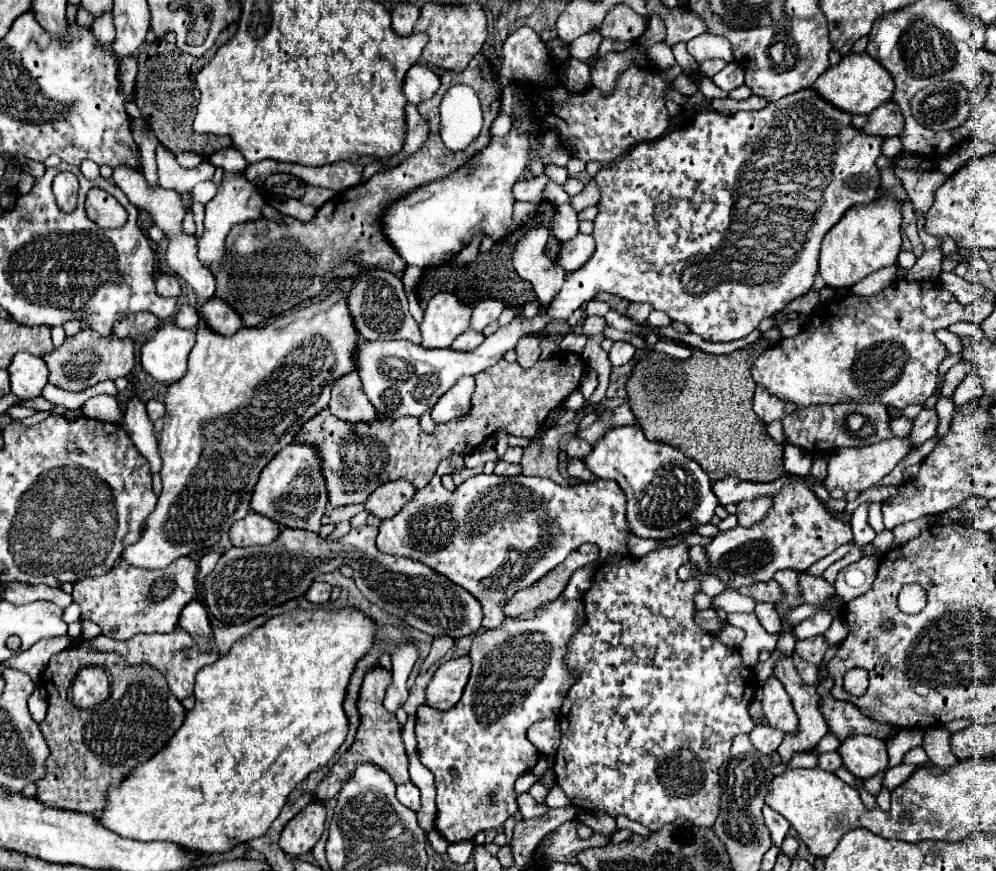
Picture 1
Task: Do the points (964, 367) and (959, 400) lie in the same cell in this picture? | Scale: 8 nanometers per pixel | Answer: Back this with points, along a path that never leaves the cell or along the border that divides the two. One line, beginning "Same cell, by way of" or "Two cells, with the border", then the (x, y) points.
Two cells, with the border (952, 399), (957, 386), (964, 380), (964, 378), (966, 378), (966, 376), (968, 376), (968, 374), (974, 371)

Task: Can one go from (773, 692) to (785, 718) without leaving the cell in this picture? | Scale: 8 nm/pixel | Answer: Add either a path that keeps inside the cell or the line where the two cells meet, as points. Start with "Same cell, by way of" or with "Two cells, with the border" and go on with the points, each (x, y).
Same cell, by way of (783, 704)

